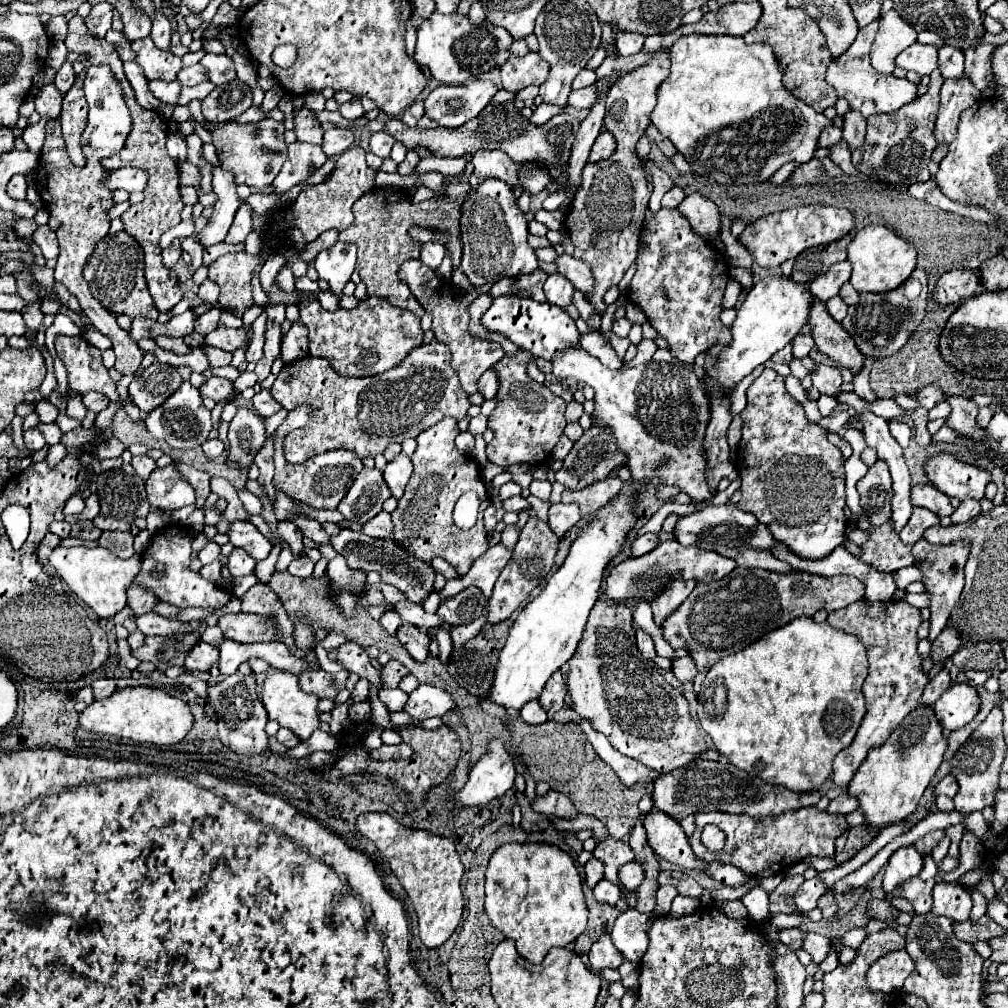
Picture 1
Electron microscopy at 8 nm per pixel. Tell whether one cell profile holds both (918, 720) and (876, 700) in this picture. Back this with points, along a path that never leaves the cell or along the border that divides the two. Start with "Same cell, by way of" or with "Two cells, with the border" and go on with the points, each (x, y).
Two cells, with the border (879, 745), (883, 745), (891, 736), (891, 733), (899, 726), (899, 723), (907, 715), (910, 715), (911, 711), (915, 711), (918, 704), (920, 704)

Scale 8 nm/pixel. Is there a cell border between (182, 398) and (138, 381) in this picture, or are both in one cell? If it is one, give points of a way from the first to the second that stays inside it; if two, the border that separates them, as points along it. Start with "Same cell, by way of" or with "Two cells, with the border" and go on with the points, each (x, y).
Two cells, with the border (143, 415), (163, 404), (175, 393), (184, 380)

